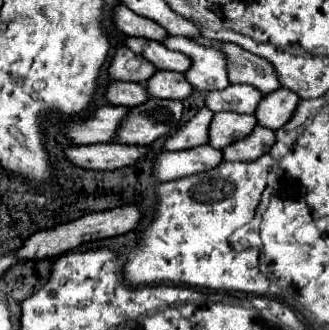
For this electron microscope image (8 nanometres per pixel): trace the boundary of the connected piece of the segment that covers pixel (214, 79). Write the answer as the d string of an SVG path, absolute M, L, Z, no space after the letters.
M169 36L163 40L163 44L189 56L189 60L193 58L193 66L189 66L189 72L185 72L185 78L195 90L211 92L229 86L227 60L219 48L207 48L181 36Z

